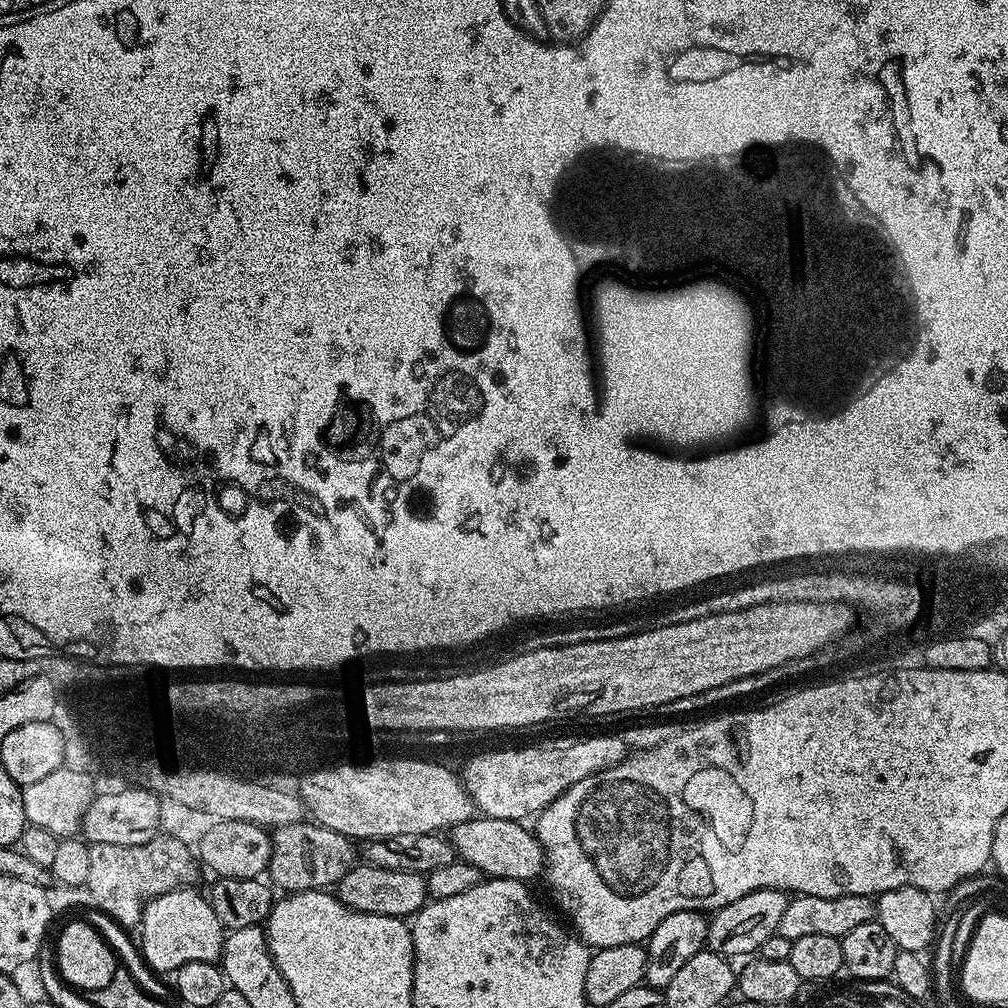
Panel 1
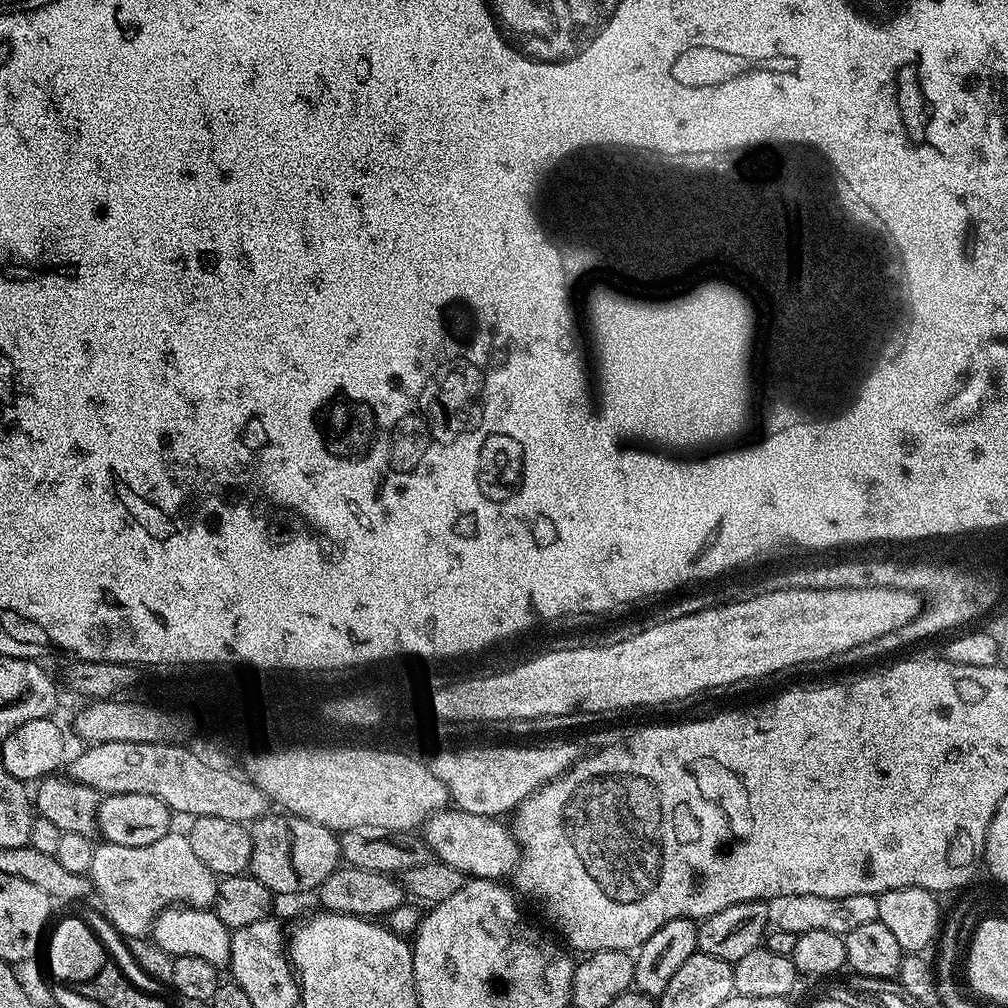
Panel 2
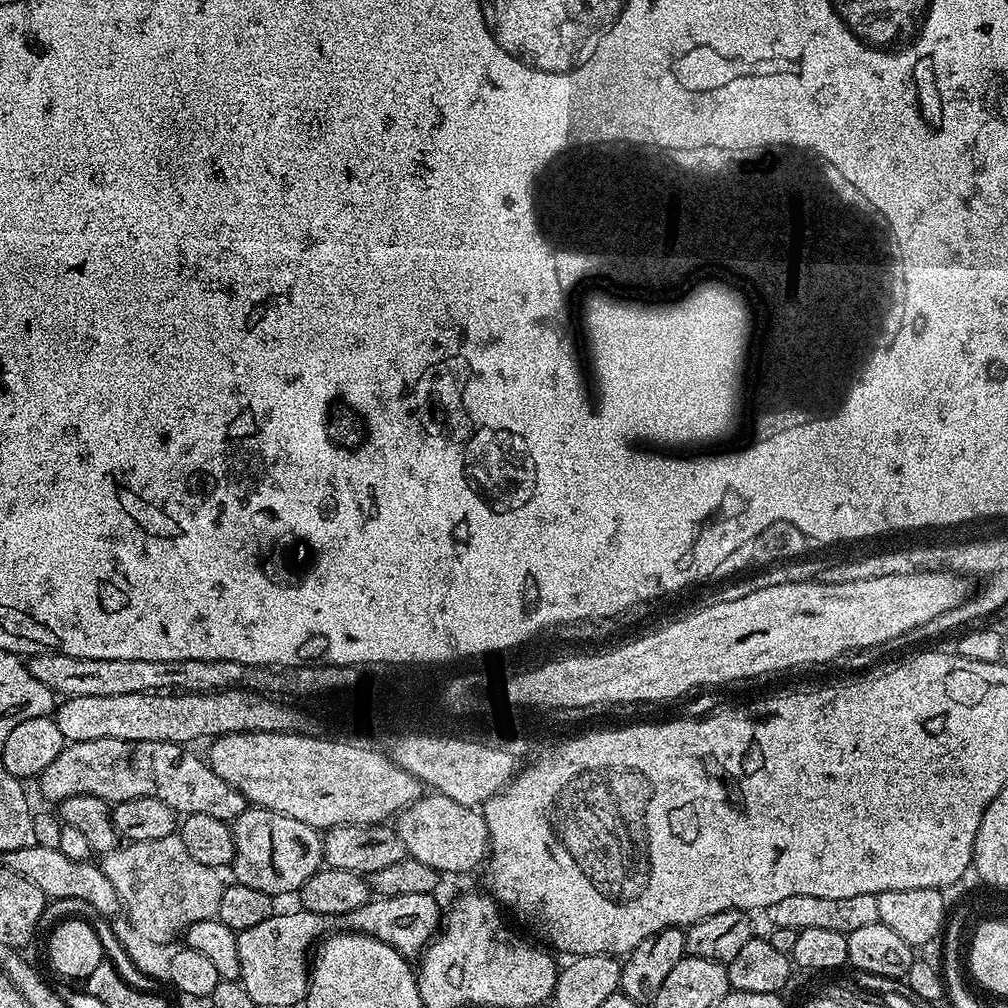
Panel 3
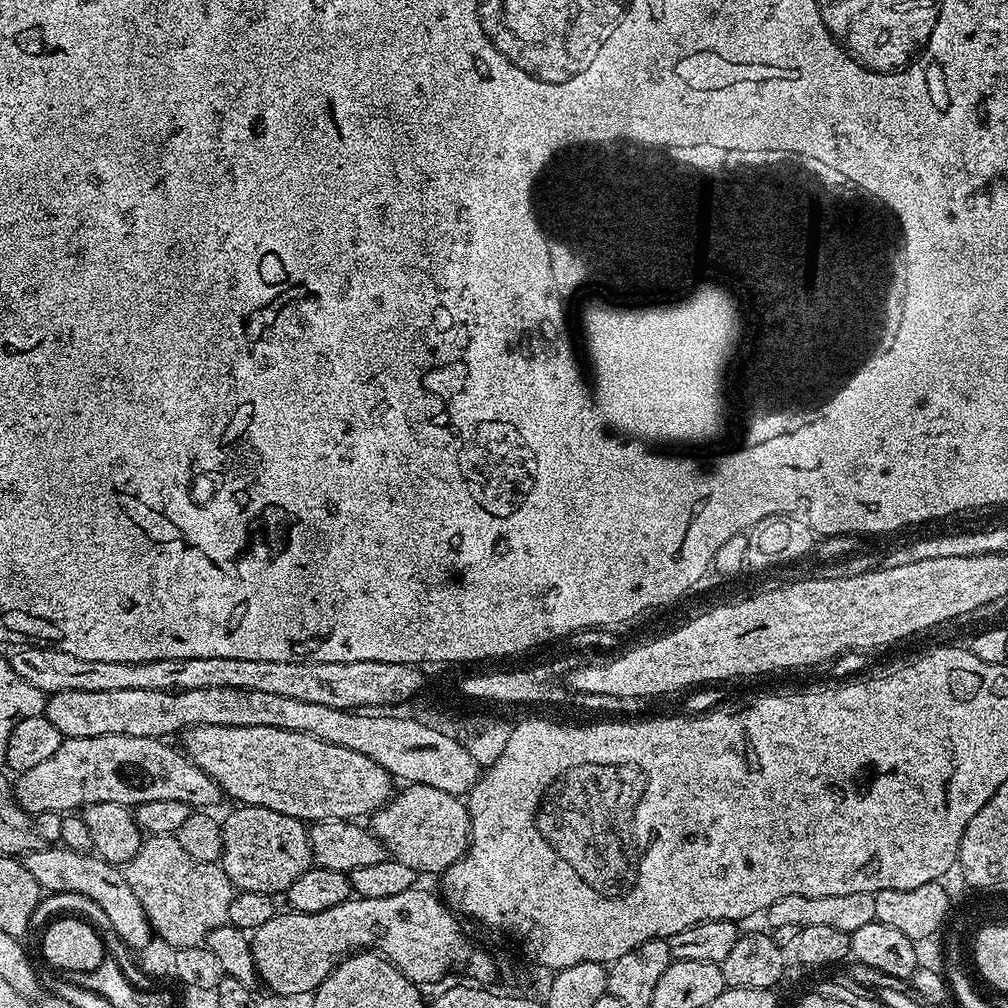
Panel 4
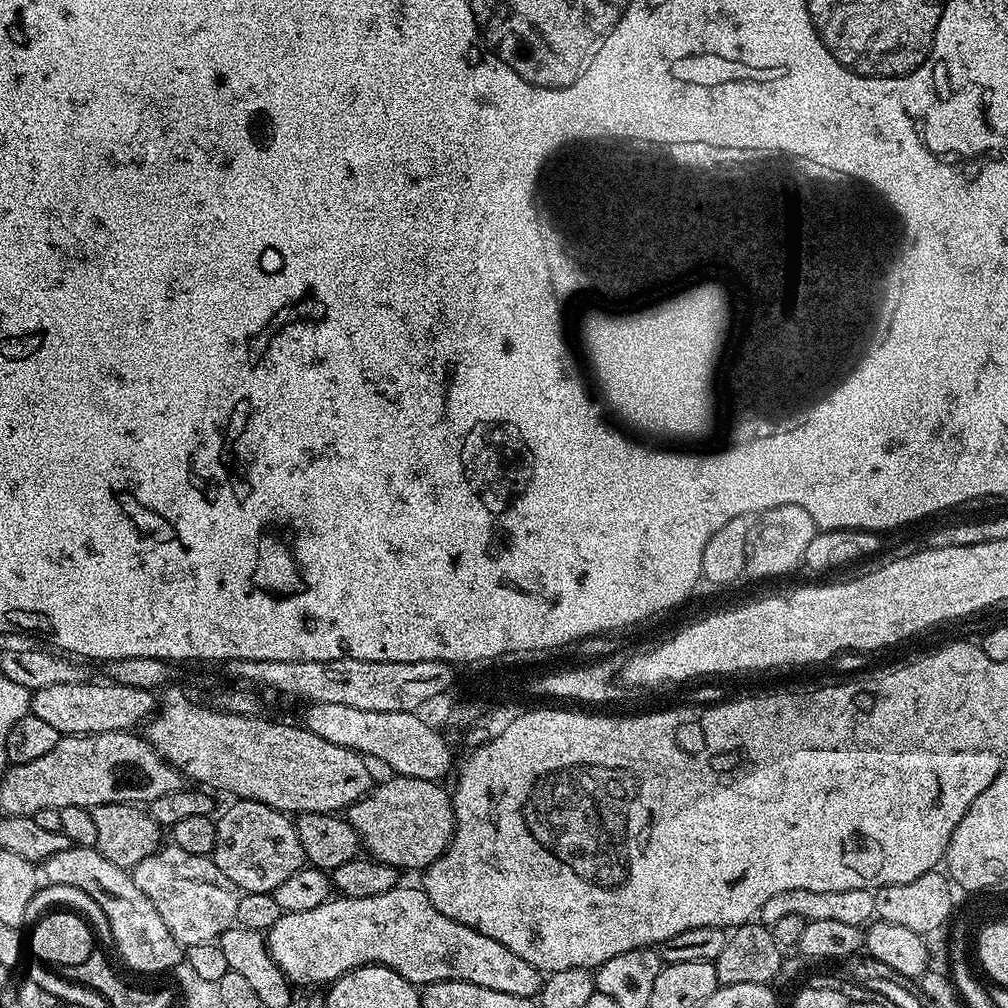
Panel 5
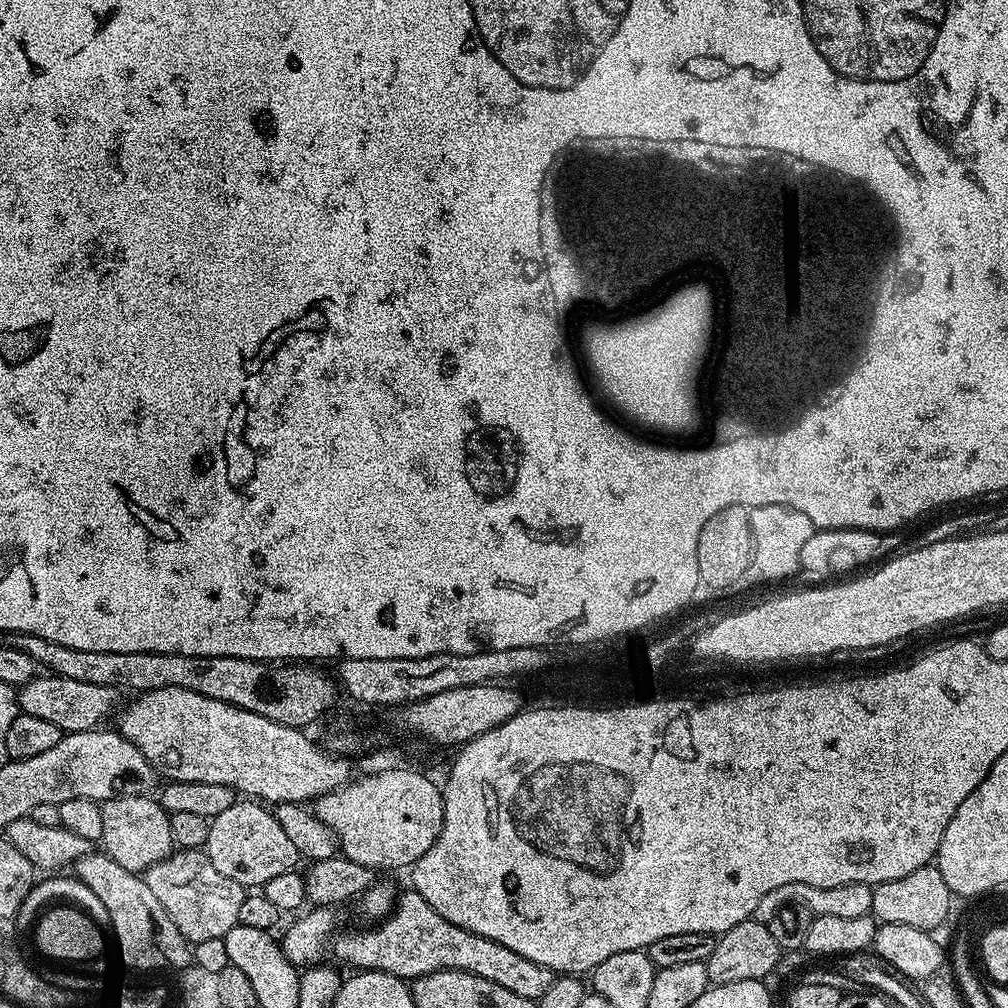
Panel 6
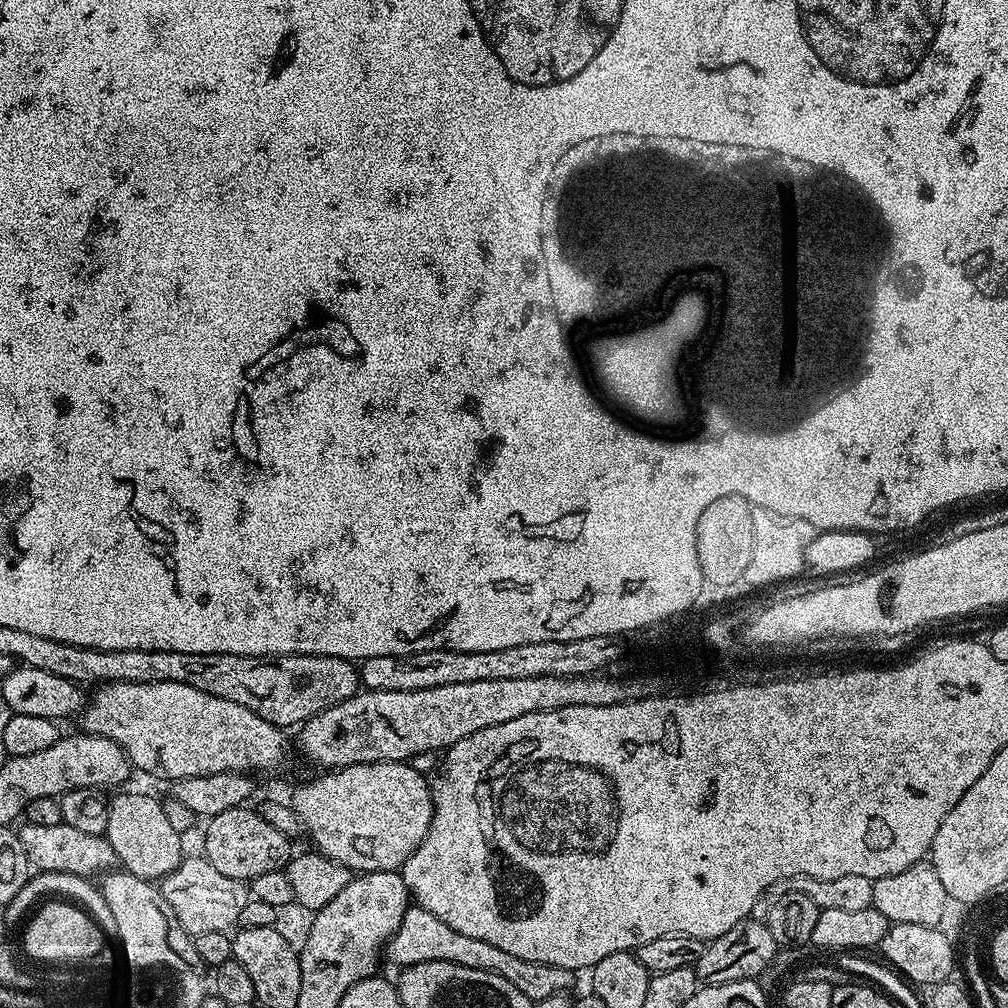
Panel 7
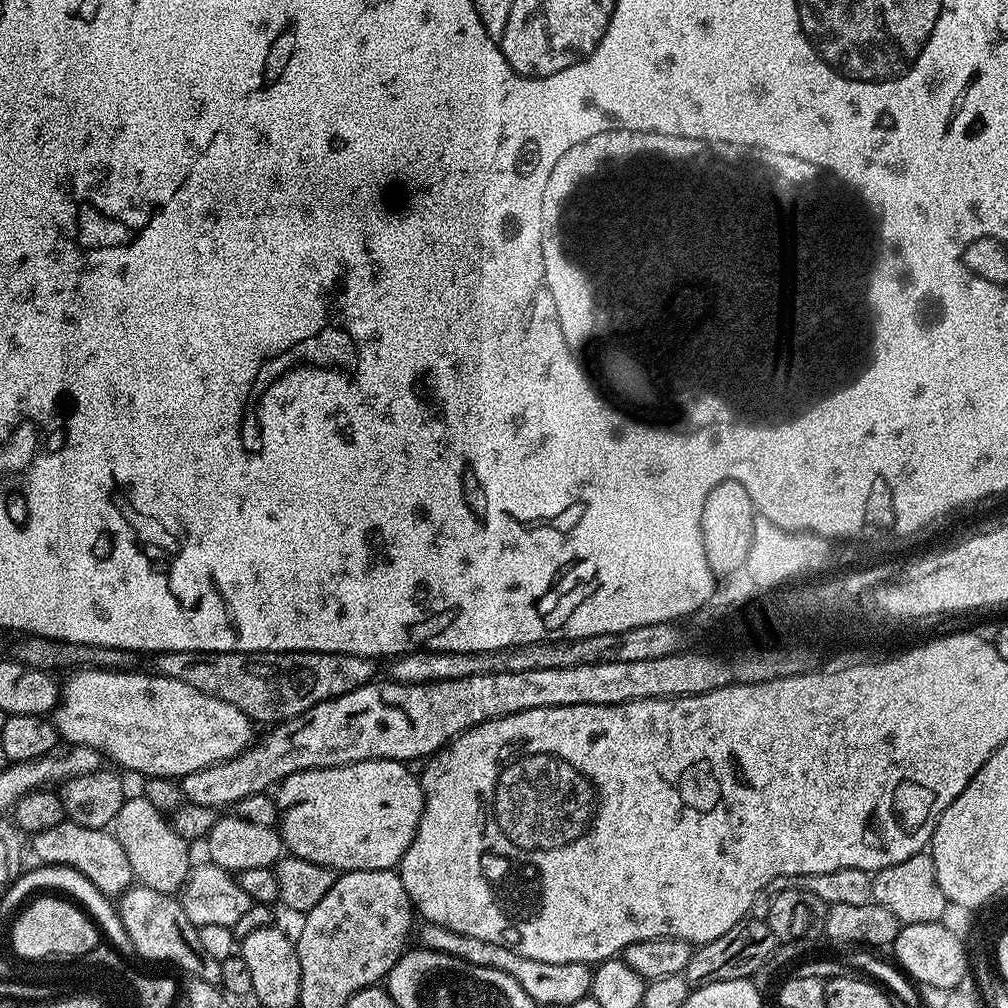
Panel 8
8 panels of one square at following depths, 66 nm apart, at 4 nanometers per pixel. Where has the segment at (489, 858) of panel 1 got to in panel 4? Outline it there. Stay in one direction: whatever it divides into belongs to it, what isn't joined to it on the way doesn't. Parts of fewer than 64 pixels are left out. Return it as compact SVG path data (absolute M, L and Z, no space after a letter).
M410 784L401 789L377 812L372 813L372 833L384 843L391 859L406 862L406 866L410 866L417 874L443 874L468 849L472 825L468 817L468 805L461 797L446 794L446 790L434 790L434 786Z

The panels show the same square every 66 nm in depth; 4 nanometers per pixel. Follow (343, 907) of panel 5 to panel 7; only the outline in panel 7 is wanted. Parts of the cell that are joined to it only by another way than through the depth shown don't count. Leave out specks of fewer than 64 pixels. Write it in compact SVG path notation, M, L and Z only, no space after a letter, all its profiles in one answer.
M409 906L402 918L398 930L388 939L387 959L400 964L401 969L414 966L418 962L454 962L458 966L470 966L474 970L486 970L506 978L510 986L518 986L522 994L533 1002L539 1002L569 991L572 984L573 969L562 966L550 966L542 962L526 962L526 958L518 958L514 954L506 954L506 950L498 950L498 946L490 946L490 942L482 942L482 938L470 938L467 934L458 934L458 930L446 926L442 918L434 918L430 910L419 906Z

